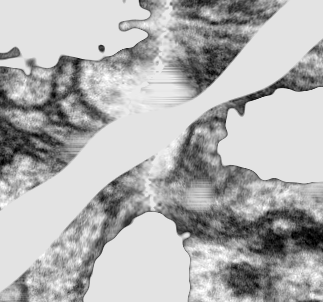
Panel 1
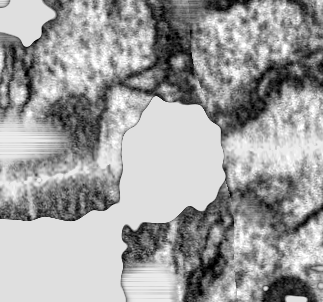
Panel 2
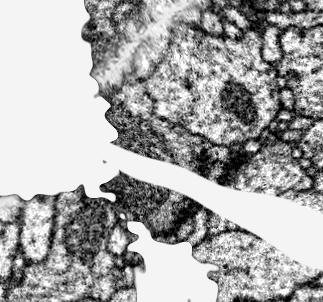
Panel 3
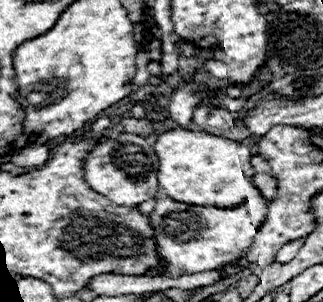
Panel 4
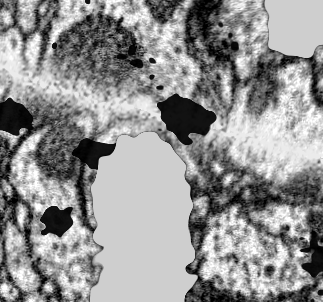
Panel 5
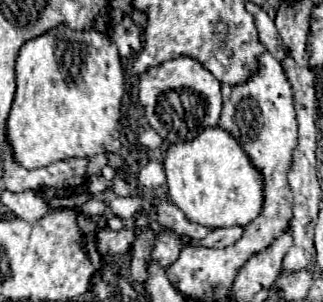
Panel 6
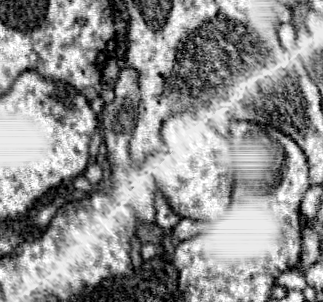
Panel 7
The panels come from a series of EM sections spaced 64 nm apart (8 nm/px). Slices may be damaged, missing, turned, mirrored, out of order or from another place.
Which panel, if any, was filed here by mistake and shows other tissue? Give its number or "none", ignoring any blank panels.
3

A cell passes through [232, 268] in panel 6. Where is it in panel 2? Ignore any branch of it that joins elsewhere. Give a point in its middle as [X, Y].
[71, 63]

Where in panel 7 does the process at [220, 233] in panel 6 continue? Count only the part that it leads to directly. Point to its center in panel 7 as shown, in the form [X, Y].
[188, 229]

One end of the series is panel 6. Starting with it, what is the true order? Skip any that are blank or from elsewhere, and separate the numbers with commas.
6, 4, 1, 5, 7, 2

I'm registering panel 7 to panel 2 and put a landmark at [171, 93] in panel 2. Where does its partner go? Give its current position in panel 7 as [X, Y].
[158, 217]

